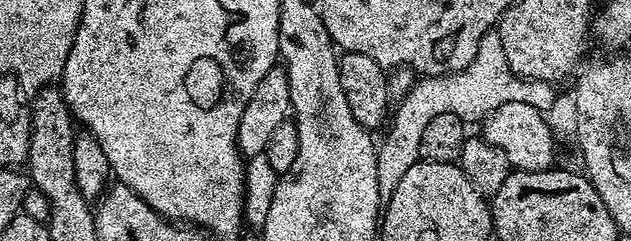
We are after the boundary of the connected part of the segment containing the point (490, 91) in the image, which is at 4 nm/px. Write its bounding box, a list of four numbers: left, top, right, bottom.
[375,30,555,203]

